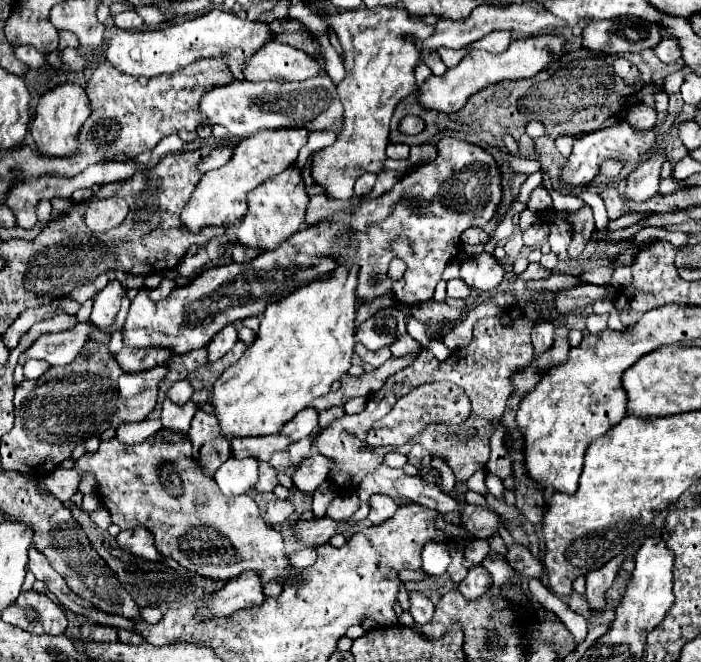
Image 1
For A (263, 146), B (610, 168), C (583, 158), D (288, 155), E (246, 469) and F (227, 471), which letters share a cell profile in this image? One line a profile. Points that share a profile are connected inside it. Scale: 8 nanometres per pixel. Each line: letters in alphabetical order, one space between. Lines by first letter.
A D
B
C
E F

